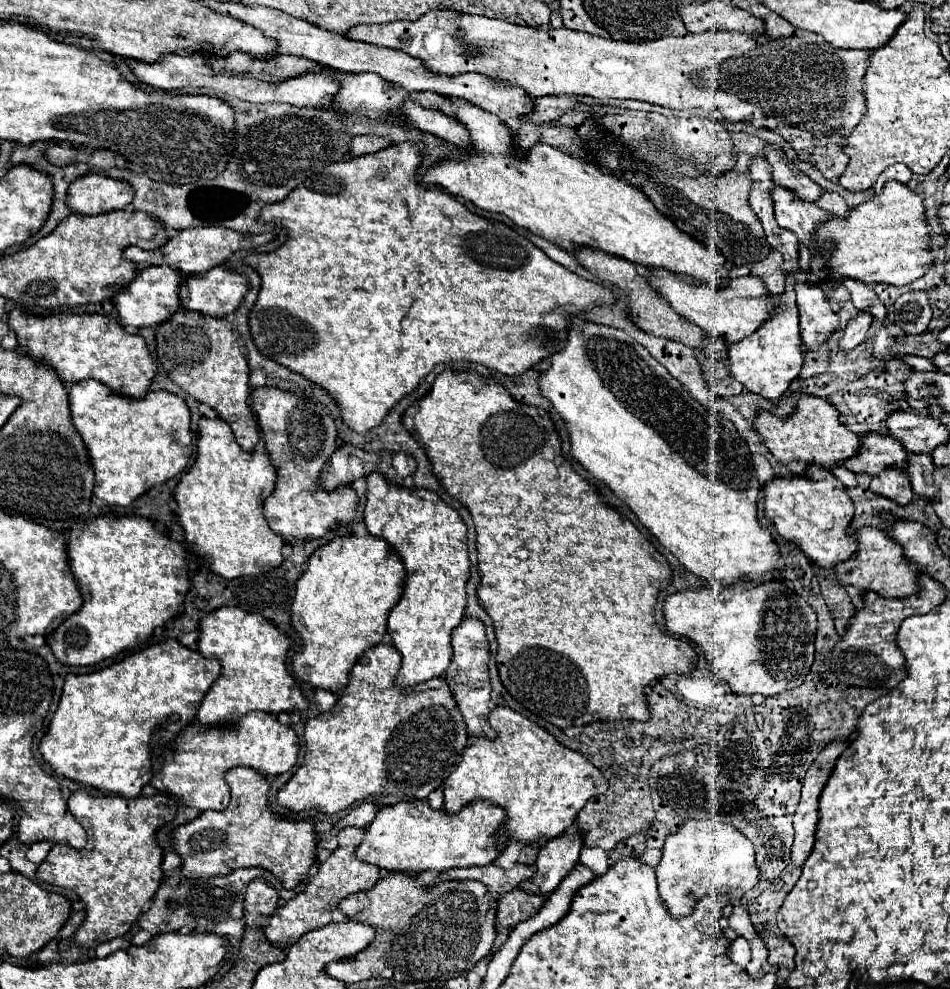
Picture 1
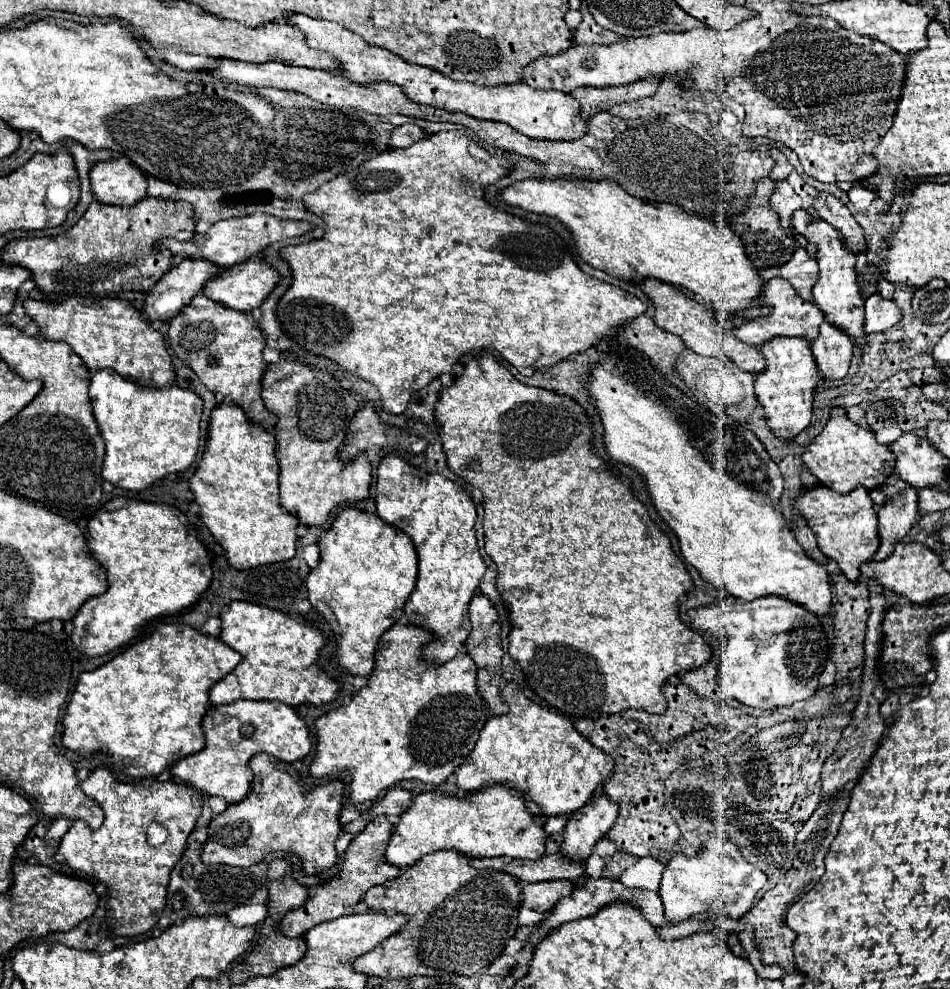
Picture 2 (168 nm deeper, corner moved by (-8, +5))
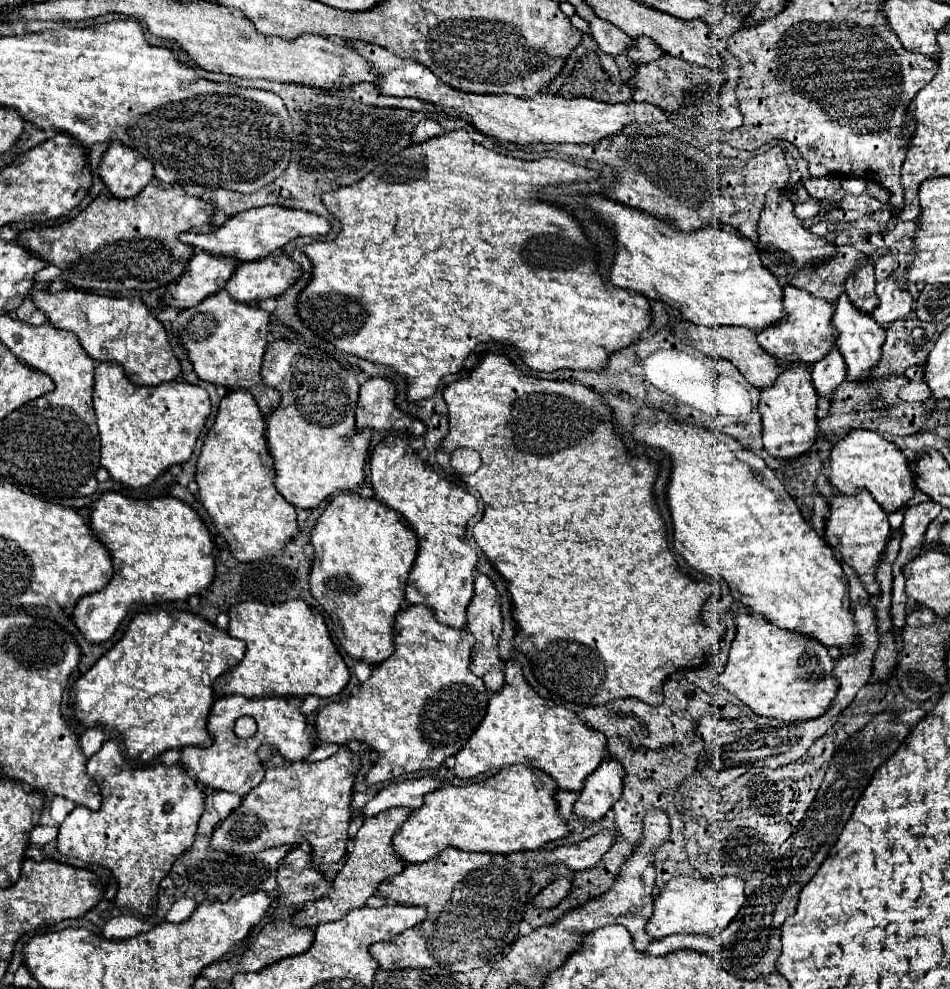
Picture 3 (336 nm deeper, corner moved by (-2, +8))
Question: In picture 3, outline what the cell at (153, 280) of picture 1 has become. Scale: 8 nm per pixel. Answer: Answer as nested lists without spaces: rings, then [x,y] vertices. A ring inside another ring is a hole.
[[[197,252],[175,284],[169,284],[161,306],[173,306],[179,310],[197,306],[207,296],[221,292],[227,280],[237,268],[231,256],[213,256],[209,252]]]

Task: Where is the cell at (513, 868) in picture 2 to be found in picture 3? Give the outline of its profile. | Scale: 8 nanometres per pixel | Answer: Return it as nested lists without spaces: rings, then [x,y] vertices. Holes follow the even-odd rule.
[[[601,830],[593,838],[583,840],[579,844],[573,844],[573,846],[561,846],[561,848],[555,848],[551,852],[543,852],[543,850],[527,852],[529,858],[535,858],[535,860],[529,860],[527,868],[535,870],[535,868],[541,868],[543,864],[563,860],[575,872],[589,870],[589,868],[595,868],[595,864],[603,858],[603,854],[611,848],[613,842],[615,842],[615,834],[611,838],[609,830]]]

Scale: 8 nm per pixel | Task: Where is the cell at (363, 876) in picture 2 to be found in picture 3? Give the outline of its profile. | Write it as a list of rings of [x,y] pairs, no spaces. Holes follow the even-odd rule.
[[[389,808],[373,818],[367,818],[351,842],[351,852],[347,854],[345,866],[333,880],[331,894],[317,902],[305,904],[303,910],[293,916],[293,924],[295,926],[317,926],[323,922],[335,922],[335,920],[343,918],[347,912],[351,912],[355,908],[363,908],[365,902],[377,892],[377,884],[403,872],[405,862],[393,850],[393,834],[411,816],[411,812],[413,810],[409,810],[409,808]]]

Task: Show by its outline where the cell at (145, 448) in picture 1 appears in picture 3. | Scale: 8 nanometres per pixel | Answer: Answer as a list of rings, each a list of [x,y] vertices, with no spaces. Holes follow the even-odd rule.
[[[99,362],[95,368],[93,406],[101,436],[101,466],[115,482],[131,488],[151,484],[169,466],[183,464],[211,414],[207,390],[189,382],[135,386],[117,362]]]

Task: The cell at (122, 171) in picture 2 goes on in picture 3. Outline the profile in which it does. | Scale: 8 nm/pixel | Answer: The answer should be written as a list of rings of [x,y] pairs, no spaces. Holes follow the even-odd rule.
[[[111,142],[109,150],[103,154],[99,172],[107,190],[117,198],[137,196],[139,190],[155,178],[153,164],[119,142]]]

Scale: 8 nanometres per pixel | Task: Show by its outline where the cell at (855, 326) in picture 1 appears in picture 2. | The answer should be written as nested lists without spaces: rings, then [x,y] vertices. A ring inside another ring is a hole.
[[[873,293],[865,299],[865,323],[863,329],[867,335],[885,331],[893,327],[901,319],[901,311],[895,307],[893,301],[883,299],[879,293]]]

